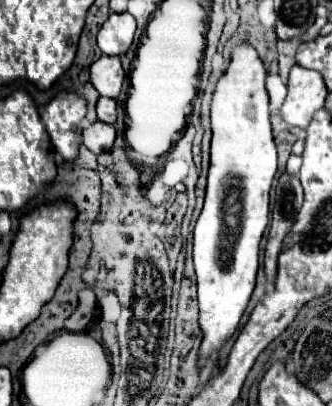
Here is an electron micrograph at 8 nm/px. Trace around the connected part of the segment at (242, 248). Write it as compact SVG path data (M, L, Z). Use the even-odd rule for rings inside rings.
M240 43L230 53L230 65L218 79L210 113L212 113L212 149L210 171L204 209L194 227L194 267L198 277L198 303L200 303L200 329L204 333L200 345L200 369L206 367L212 353L220 351L228 337L236 331L240 317L254 291L258 271L258 251L264 229L268 225L270 209L270 185L276 175L276 145L272 141L268 93L264 87L266 69L256 49L248 43Z

